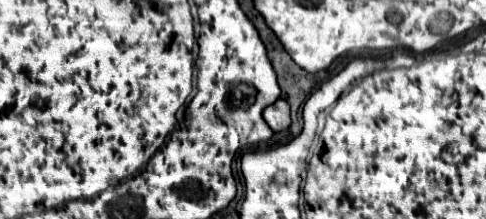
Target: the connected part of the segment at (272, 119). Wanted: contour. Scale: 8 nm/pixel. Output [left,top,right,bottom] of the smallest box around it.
[264,99,290,131]

